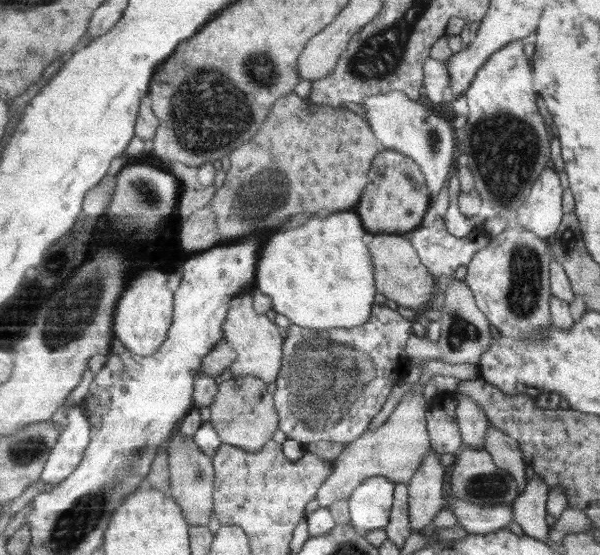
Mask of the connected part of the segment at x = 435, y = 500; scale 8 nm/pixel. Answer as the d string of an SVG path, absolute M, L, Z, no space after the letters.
M431 451L409 484L409 516L413 532L427 533L435 515L446 509L444 481L446 467L440 463L440 453Z

